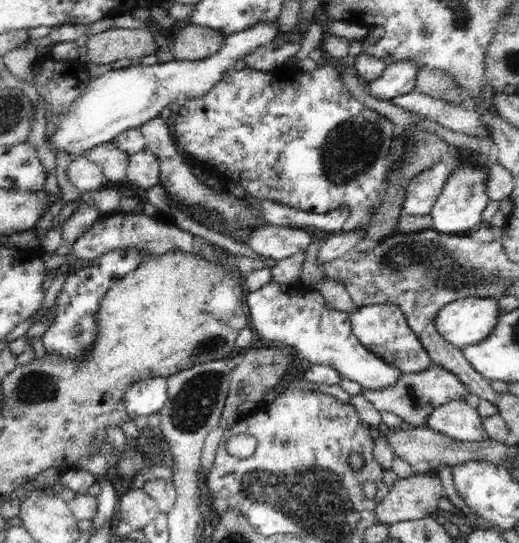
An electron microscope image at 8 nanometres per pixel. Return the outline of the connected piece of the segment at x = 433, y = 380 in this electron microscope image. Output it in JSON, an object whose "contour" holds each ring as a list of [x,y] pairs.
{"contour":[[[432,364],[422,373],[401,373],[399,381],[395,381],[393,387],[385,387],[383,390],[369,390],[362,388],[365,400],[373,404],[380,411],[391,412],[403,419],[403,423],[421,427],[427,426],[428,415],[443,406],[449,401],[459,399],[465,400],[470,391],[465,388],[465,384],[459,380],[455,373],[439,365]]]}

